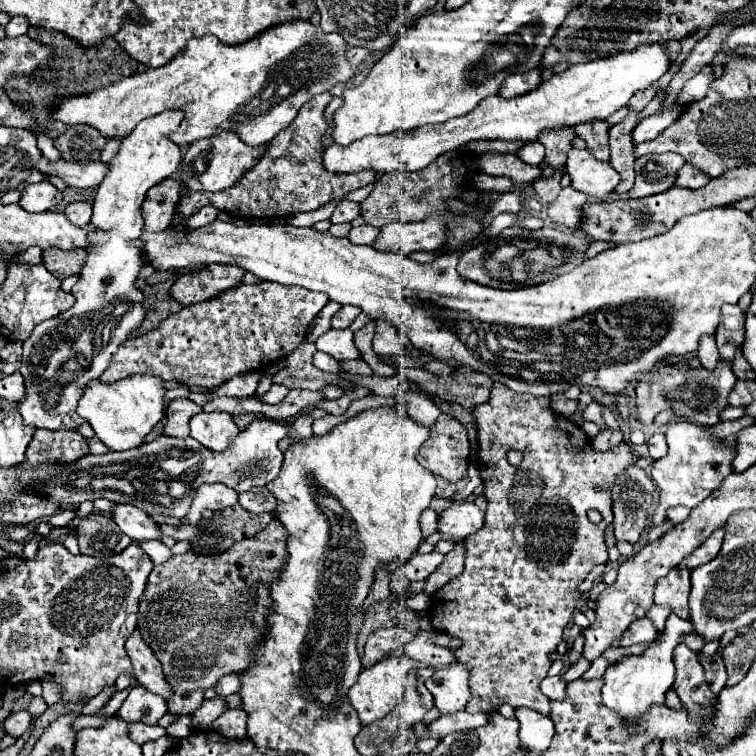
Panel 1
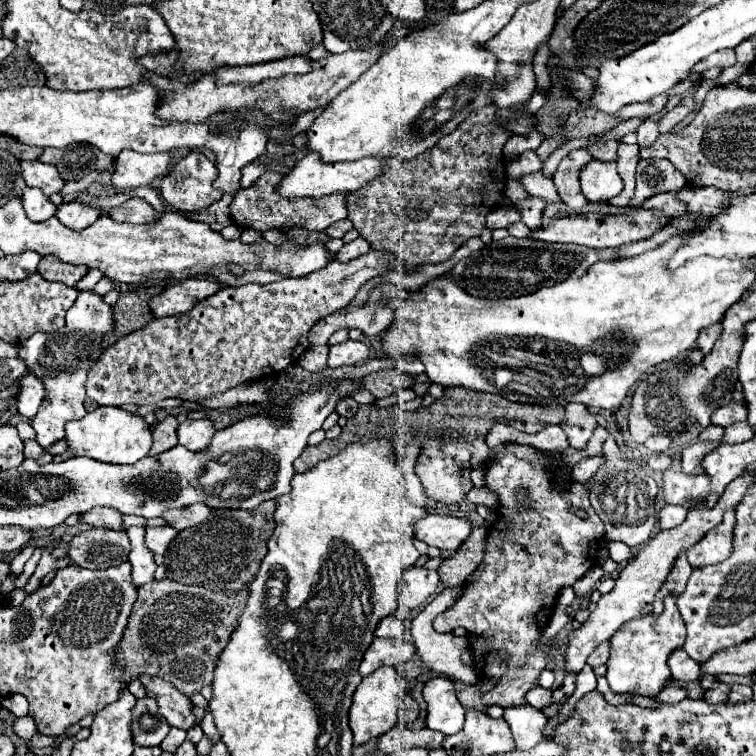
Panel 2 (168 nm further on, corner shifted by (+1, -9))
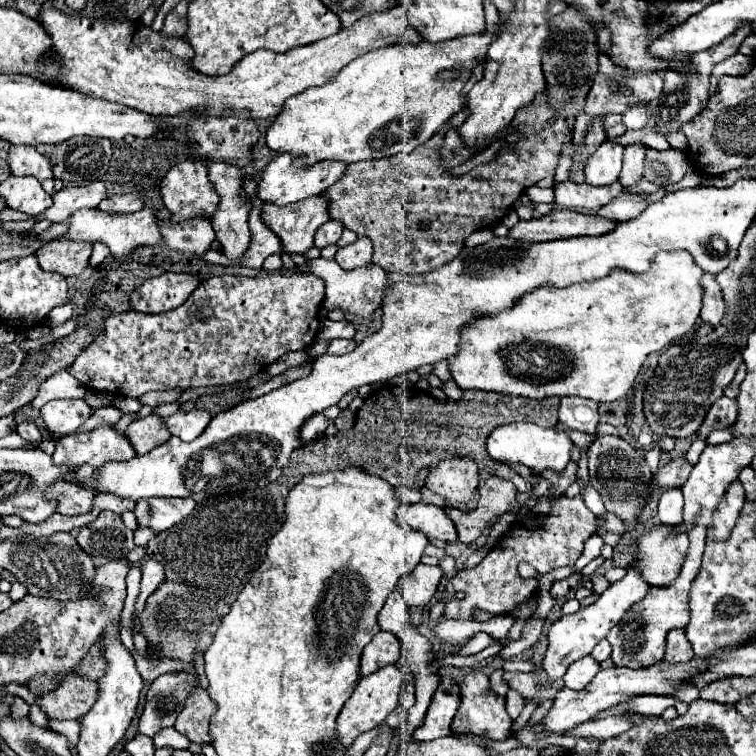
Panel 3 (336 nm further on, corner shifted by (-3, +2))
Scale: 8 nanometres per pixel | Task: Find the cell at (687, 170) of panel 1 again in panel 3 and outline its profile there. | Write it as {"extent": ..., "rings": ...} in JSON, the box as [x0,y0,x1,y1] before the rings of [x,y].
{"extent":[597,193,647,221],"rings":[[[621,193],[607,205],[603,205],[597,215],[611,219],[611,221],[629,221],[637,215],[641,215],[647,209],[647,201],[643,201],[635,193]]]}

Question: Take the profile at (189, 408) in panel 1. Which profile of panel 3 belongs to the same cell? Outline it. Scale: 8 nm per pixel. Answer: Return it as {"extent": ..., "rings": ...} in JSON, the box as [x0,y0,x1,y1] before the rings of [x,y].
{"extent":[125,415,171,455],"rings":[[[147,415],[143,419],[133,421],[125,429],[125,437],[137,455],[145,455],[151,449],[163,445],[171,437],[171,433],[165,429],[165,425],[161,425],[161,417]]]}

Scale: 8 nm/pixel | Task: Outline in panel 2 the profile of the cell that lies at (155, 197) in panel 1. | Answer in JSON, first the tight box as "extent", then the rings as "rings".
{"extent":[109,198,159,224],"rings":[[[129,198],[127,202],[123,202],[121,206],[113,208],[109,212],[109,216],[115,222],[129,222],[129,224],[155,224],[159,218],[159,212],[147,204],[143,198]]]}

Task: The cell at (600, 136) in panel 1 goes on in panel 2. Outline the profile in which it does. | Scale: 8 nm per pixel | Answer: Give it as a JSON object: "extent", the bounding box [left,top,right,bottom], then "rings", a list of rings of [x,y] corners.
{"extent":[587,140,619,162],"rings":[[[619,140],[597,142],[597,144],[587,146],[587,152],[589,152],[595,160],[599,160],[599,162],[615,162],[615,158],[617,158],[617,146],[619,146]]]}

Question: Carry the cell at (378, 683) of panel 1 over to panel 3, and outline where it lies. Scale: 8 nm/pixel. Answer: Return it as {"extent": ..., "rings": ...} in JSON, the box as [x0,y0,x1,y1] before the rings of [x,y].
{"extent":[337,665,403,749],"rings":[[[395,665],[381,667],[377,673],[371,673],[357,683],[353,695],[347,699],[347,703],[337,715],[337,739],[345,749],[351,747],[355,737],[379,727],[387,719],[387,715],[397,707],[401,685],[403,685],[403,675]]]}

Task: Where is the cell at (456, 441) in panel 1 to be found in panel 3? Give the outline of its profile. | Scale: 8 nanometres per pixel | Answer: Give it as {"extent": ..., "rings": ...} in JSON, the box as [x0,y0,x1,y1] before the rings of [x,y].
{"extent":[427,459,479,503],"rings":[[[445,459],[427,477],[427,487],[451,503],[469,503],[479,485],[479,471],[471,459]]]}

